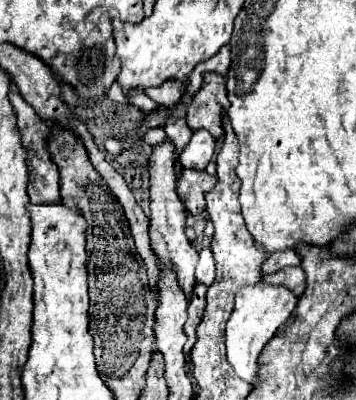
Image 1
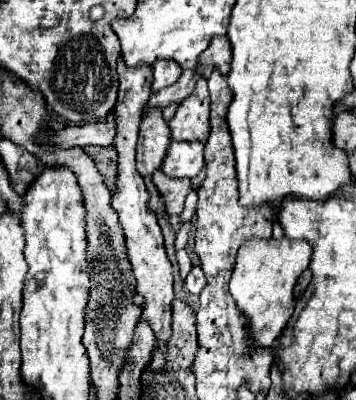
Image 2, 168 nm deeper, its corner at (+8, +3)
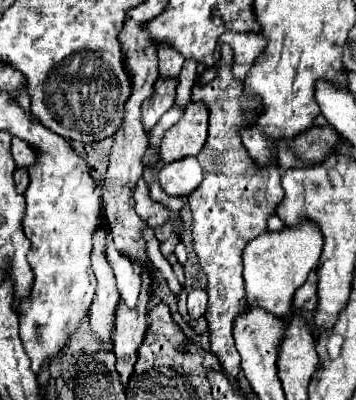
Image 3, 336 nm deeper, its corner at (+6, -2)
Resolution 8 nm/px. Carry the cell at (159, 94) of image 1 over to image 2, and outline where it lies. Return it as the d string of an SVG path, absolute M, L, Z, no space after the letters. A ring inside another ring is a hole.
M158 61L152 67L152 71L154 71L154 81L152 81L152 91L154 93L164 89L164 87L170 87L180 75L180 67L172 61Z

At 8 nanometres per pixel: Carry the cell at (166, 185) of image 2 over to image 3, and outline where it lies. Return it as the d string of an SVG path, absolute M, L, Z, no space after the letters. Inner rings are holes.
M140 178L134 188L134 202L136 202L138 216L152 228L162 226L170 218L170 212L150 198L150 190L148 190L148 184L144 182L144 178Z

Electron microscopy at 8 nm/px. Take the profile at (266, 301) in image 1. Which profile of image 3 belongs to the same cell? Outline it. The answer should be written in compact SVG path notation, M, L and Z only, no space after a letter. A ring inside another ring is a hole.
M302 220L296 226L284 226L280 232L264 232L250 240L244 248L246 302L260 306L274 316L286 316L292 308L294 292L306 282L308 272L318 266L322 246L322 232L310 220Z

